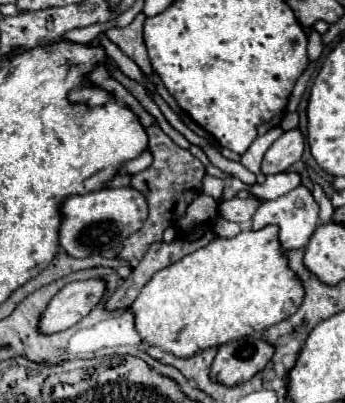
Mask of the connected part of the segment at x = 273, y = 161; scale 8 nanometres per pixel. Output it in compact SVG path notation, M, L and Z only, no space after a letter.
M295 128L291 132L285 132L281 138L277 138L271 148L265 152L261 162L261 172L265 176L285 172L291 164L301 160L303 154L303 134Z

